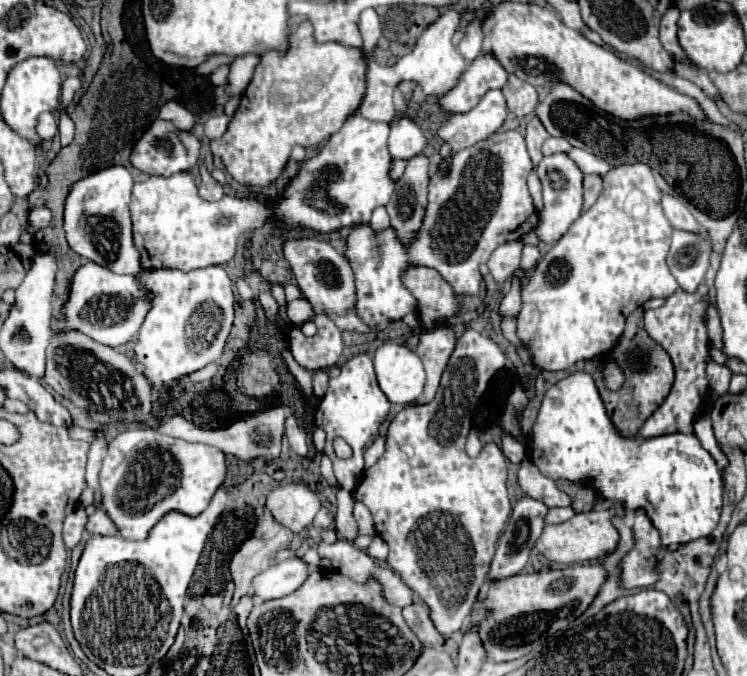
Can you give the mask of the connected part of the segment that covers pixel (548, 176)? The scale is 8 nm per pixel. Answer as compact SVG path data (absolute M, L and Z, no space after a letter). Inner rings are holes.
M553 154L541 160L541 164L537 166L537 174L543 184L543 210L539 214L535 234L541 242L551 246L583 212L583 172L567 154Z

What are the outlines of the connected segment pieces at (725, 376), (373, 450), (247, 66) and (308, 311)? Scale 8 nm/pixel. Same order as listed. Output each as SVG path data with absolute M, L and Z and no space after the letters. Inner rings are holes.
M711 360L707 364L707 378L709 378L709 390L713 398L723 396L729 390L729 380L731 380L731 370L725 364L719 364Z
M377 438L367 450L365 450L365 470L369 470L383 454L385 450L385 438Z
M245 54L239 56L233 64L231 64L231 74L229 74L229 92L235 96L241 96L247 88L247 84L253 78L253 72L259 64L259 56L257 54Z
M293 300L287 306L287 316L291 318L293 324L303 324L315 316L315 310L309 304L309 300Z

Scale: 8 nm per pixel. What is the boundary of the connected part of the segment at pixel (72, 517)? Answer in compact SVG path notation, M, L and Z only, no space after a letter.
M75 508L65 518L65 522L63 522L63 542L69 550L81 540L81 534L85 530L85 522L87 522L87 514L85 514L83 508Z

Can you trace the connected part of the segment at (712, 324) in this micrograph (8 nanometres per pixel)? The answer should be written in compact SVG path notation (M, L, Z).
M709 306L709 310L707 310L707 328L709 328L709 342L711 342L711 346L721 350L723 348L721 322L719 322L719 314L717 314L715 306Z

